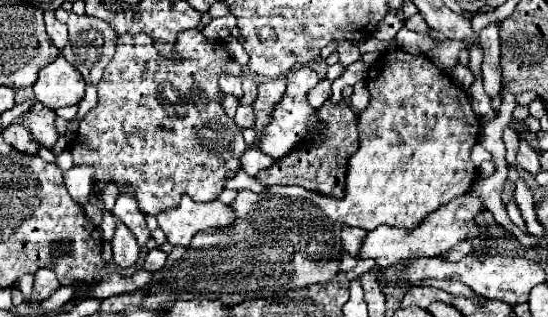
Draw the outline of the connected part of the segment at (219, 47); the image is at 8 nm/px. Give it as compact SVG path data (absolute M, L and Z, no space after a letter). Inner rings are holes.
M187 29L187 31L181 31L179 37L177 37L177 45L173 45L175 53L179 53L179 57L175 59L165 59L165 57L159 57L155 45L153 45L153 39L145 33L139 33L139 35L121 35L117 37L117 51L115 51L115 57L111 59L111 63L105 67L105 73L103 73L103 79L99 81L97 85L97 97L99 97L99 103L81 119L81 125L77 129L77 135L73 139L73 145L71 145L71 151L73 151L73 161L75 165L93 165L95 167L95 173L93 173L93 191L101 191L101 187L107 183L107 181L115 181L117 185L131 185L133 187L133 193L139 201L139 209L143 213L151 213L151 215L159 215L163 209L167 207L173 207L179 203L181 195L187 193L193 201L213 201L217 199L217 195L221 193L223 189L223 181L227 177L233 177L241 165L239 165L239 157L241 153L247 149L245 141L243 141L243 135L241 135L241 129L237 129L237 125L233 123L233 119L229 119L221 107L221 99L223 99L223 93L219 91L219 85L217 85L217 79L221 73L233 73L233 75L239 75L241 73L241 65L235 63L235 59L227 53L225 49L225 41L221 39L207 39L201 35L199 29Z

